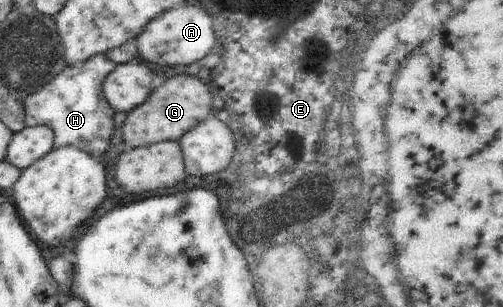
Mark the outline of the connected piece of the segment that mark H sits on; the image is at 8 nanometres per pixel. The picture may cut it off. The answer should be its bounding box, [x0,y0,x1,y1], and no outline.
[25,55,117,157]

